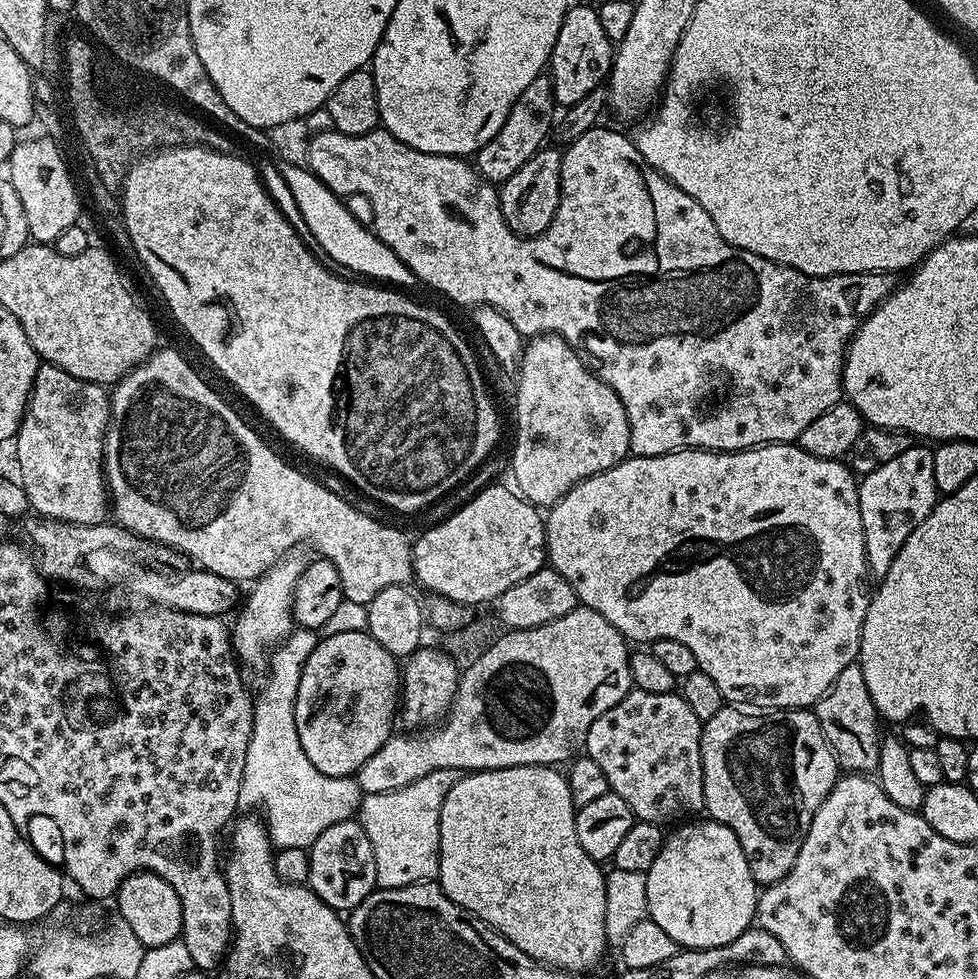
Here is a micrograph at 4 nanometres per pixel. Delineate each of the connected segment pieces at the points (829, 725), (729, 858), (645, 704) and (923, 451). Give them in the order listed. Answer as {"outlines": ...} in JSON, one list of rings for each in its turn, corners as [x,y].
{"outlines":[[[[860,663],[846,666],[846,670],[834,678],[828,692],[816,700],[814,711],[818,726],[822,726],[822,734],[836,755],[837,765],[848,774],[875,773],[882,739],[882,717],[870,698],[870,692],[866,690],[866,678],[862,675]]],[[[696,818],[677,828],[680,829],[673,836],[671,833],[665,839],[658,858],[654,858],[654,866],[650,866],[646,874],[648,916],[662,926],[680,948],[726,946],[726,942],[734,942],[738,934],[753,927],[756,920],[758,886],[750,874],[750,862],[746,862],[746,854],[742,854],[742,842],[734,838],[730,826],[722,826],[711,818]]],[[[633,687],[631,692],[618,702],[602,718],[594,718],[594,726],[586,734],[583,751],[606,773],[609,789],[630,806],[636,820],[668,826],[671,820],[683,821],[704,812],[704,775],[702,774],[702,746],[700,729],[702,722],[690,706],[686,706],[679,691],[666,694],[650,694]]],[[[928,446],[907,448],[898,458],[878,466],[869,476],[859,481],[860,509],[862,510],[862,530],[868,559],[868,571],[879,578],[890,570],[890,562],[902,550],[902,542],[930,514],[936,505],[938,493],[934,482],[933,449]]]]}

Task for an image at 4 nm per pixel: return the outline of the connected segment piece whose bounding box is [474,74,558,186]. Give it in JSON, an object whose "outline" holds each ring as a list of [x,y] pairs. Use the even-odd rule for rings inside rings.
{"outline":[[[542,74],[518,94],[518,102],[510,106],[510,114],[506,114],[506,122],[502,122],[502,130],[486,142],[474,153],[474,167],[482,178],[486,178],[494,185],[501,185],[510,179],[522,166],[526,166],[528,159],[534,153],[545,147],[544,140],[554,128],[554,121],[558,116],[558,105],[556,95],[552,89],[551,75]],[[553,119],[553,120],[552,120]]]}

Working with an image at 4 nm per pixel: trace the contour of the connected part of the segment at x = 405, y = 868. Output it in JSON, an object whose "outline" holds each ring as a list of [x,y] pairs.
{"outline":[[[293,627],[292,633],[285,640],[280,641],[275,648],[271,649],[270,655],[266,660],[266,669],[268,668],[268,677],[264,680],[264,685],[257,691],[254,696],[252,705],[252,733],[250,734],[250,746],[246,746],[246,766],[242,770],[242,786],[238,790],[238,802],[240,808],[244,810],[256,810],[252,808],[261,808],[264,811],[262,815],[263,823],[268,830],[268,837],[272,839],[273,845],[277,849],[281,848],[311,848],[312,844],[318,838],[318,834],[322,834],[322,830],[326,830],[330,826],[334,826],[338,822],[346,822],[353,819],[360,808],[360,816],[358,822],[366,830],[366,838],[370,838],[370,846],[374,846],[374,862],[376,863],[376,882],[382,888],[401,888],[402,886],[410,886],[411,884],[422,884],[432,882],[439,877],[440,874],[440,811],[442,810],[442,802],[446,798],[446,794],[450,790],[450,786],[458,778],[457,769],[439,768],[431,772],[429,776],[424,776],[420,780],[415,780],[410,786],[402,786],[393,792],[383,792],[382,794],[367,794],[363,797],[364,801],[360,804],[362,793],[360,787],[356,785],[352,776],[327,776],[322,774],[322,770],[318,770],[318,766],[314,766],[314,762],[310,762],[310,758],[306,758],[306,750],[302,750],[302,742],[298,742],[298,726],[294,722],[294,706],[298,698],[298,682],[302,680],[302,666],[306,666],[306,658],[310,658],[310,654],[314,654],[318,643],[318,636],[313,629]]]}

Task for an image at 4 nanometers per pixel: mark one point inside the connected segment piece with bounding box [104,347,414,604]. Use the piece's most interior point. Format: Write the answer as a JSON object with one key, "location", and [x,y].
{"location":[182,468]}

